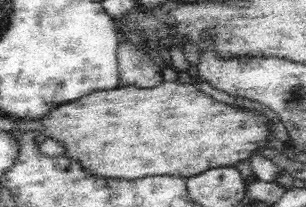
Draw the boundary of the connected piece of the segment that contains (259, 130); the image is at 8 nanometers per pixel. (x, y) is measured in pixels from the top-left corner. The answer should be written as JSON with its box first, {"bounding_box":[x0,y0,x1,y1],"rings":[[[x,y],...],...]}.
{"bounding_box":[36,81,273,180],"rings":[[[164,81],[162,86],[158,88],[150,88],[150,90],[140,90],[136,87],[118,87],[110,90],[92,90],[76,100],[72,100],[68,103],[55,105],[50,112],[46,112],[44,116],[38,119],[38,123],[42,125],[42,131],[36,132],[36,135],[45,140],[50,138],[54,142],[58,142],[62,148],[64,148],[64,157],[72,161],[76,161],[80,165],[80,169],[84,170],[89,176],[93,178],[104,178],[106,180],[137,180],[145,178],[146,176],[178,176],[180,178],[188,179],[192,176],[202,174],[209,168],[222,168],[232,167],[232,164],[236,164],[238,160],[244,160],[252,154],[257,152],[260,146],[266,146],[267,140],[273,134],[268,132],[269,128],[266,126],[266,118],[264,116],[258,116],[254,112],[236,112],[216,100],[212,100],[210,96],[198,92],[196,88],[192,86],[186,86],[186,84],[172,84]]]}

